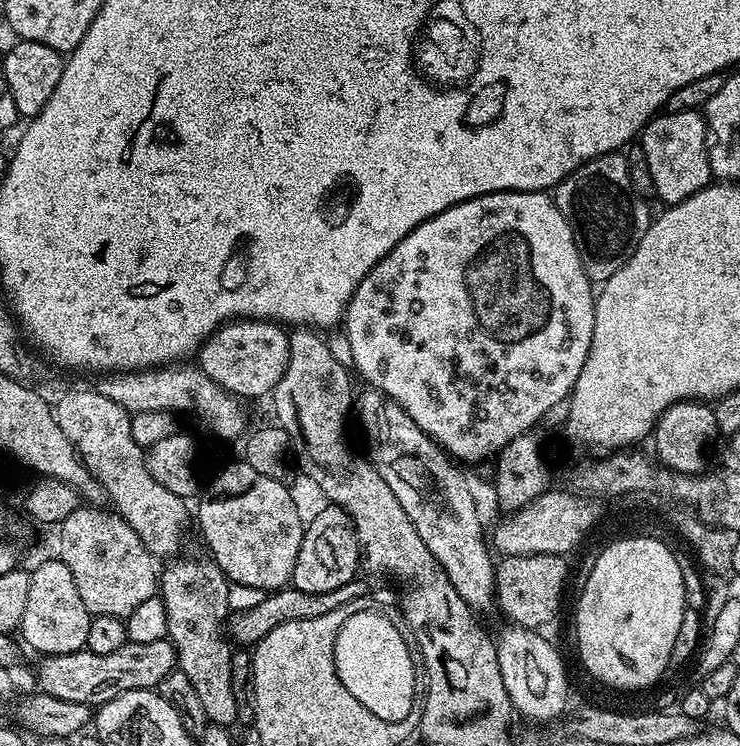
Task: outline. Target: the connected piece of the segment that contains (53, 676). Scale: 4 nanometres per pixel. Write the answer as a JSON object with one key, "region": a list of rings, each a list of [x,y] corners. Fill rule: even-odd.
{"region":[[[165,638],[158,642],[126,643],[118,646],[111,654],[94,654],[87,650],[44,656],[36,668],[39,691],[55,700],[65,700],[68,704],[99,706],[126,694],[130,690],[152,690],[177,667],[176,649],[172,641]]]}

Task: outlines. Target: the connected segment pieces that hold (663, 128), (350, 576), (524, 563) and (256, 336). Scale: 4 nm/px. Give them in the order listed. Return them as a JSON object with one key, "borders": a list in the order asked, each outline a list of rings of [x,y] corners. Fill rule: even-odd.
{"borders":[[[[661,111],[639,132],[638,144],[639,140],[648,176],[652,179],[652,188],[661,200],[661,205],[681,204],[686,198],[707,188],[713,179],[712,167],[708,161],[708,126],[699,111]]],[[[332,502],[311,521],[307,521],[302,538],[302,546],[298,550],[298,562],[294,562],[294,574],[291,587],[306,594],[326,594],[337,590],[350,581],[357,579],[356,567],[361,567],[360,540],[356,537],[356,527],[348,517],[348,511],[339,503]]],[[[530,554],[529,556],[506,556],[496,564],[496,595],[495,603],[509,616],[513,625],[543,629],[543,624],[548,624],[556,616],[560,608],[560,599],[564,596],[564,579],[568,576],[568,564],[564,556],[554,554]]],[[[241,318],[220,325],[198,349],[198,367],[236,398],[267,397],[278,386],[290,356],[288,332],[271,320]]]]}

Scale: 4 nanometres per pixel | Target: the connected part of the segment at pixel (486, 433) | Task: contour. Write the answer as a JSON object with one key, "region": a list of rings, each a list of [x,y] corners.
{"region":[[[547,191],[543,192],[491,192],[464,200],[461,204],[442,210],[442,214],[432,216],[422,222],[386,258],[382,258],[362,278],[358,290],[350,298],[342,317],[342,329],[348,335],[348,348],[352,351],[351,367],[360,371],[364,380],[369,380],[380,392],[385,392],[393,404],[402,406],[414,422],[430,439],[439,444],[449,456],[457,461],[484,460],[495,457],[514,438],[531,433],[532,427],[547,414],[567,401],[574,382],[586,358],[592,330],[594,328],[594,284],[588,279],[570,230],[570,222],[558,210],[555,199]]]}

